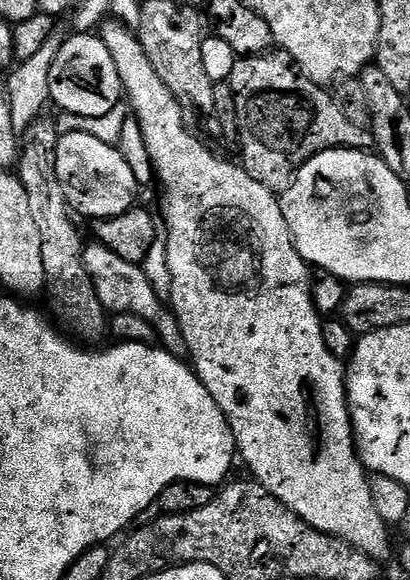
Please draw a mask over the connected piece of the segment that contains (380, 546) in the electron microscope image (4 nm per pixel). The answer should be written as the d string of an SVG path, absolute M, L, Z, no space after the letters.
M106 19L99 26L99 36L101 42L111 51L111 59L115 59L115 71L119 71L121 88L124 96L127 98L128 108L133 108L132 116L139 123L143 133L143 143L147 145L147 155L153 164L156 184L161 184L161 213L165 216L165 229L163 225L163 240L165 250L167 251L167 267L169 275L167 284L169 284L169 297L173 314L177 317L179 327L183 331L183 339L189 348L188 356L191 360L192 368L195 370L198 379L207 387L211 399L223 411L227 423L233 432L233 442L237 444L237 452L240 460L245 460L245 465L250 469L252 480L262 485L275 499L279 499L299 519L303 519L311 527L323 531L332 537L343 539L351 547L355 547L359 552L372 557L374 561L381 563L389 553L389 533L390 526L375 511L375 499L371 499L371 487L369 486L370 474L364 465L361 464L360 457L357 456L357 443L353 436L353 420L349 417L349 399L345 391L346 366L342 358L331 355L327 351L327 343L323 343L323 333L321 323L322 314L318 313L313 302L313 286L311 284L310 266L301 258L299 251L293 242L291 231L287 227L287 219L281 210L281 202L278 194L272 189L263 187L263 183L255 183L251 175L240 164L232 165L229 161L224 161L221 157L216 157L195 134L189 133L185 126L185 117L183 106L177 100L175 95L156 74L155 69L151 67L151 59L141 46L141 40L137 38L136 32L129 29L122 21L116 19Z

